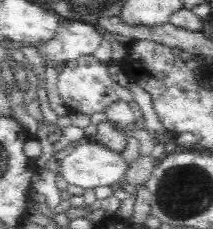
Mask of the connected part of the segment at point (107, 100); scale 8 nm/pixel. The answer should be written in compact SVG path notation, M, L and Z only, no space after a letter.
M89 55L64 66L57 76L56 86L64 105L70 112L91 118L97 113L107 114L115 103L121 101L119 95L113 90L114 81L109 73L111 64L111 61L101 61L95 55Z

